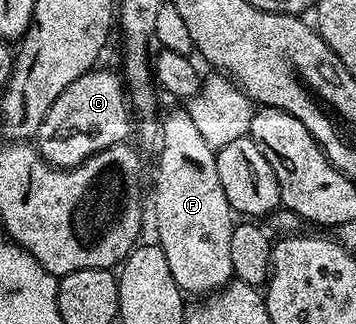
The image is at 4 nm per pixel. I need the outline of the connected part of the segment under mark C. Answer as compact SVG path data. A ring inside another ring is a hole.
M93 68L78 76L46 112L34 145L51 166L67 168L82 164L90 156L125 141L134 130L134 114L121 75L112 70Z

